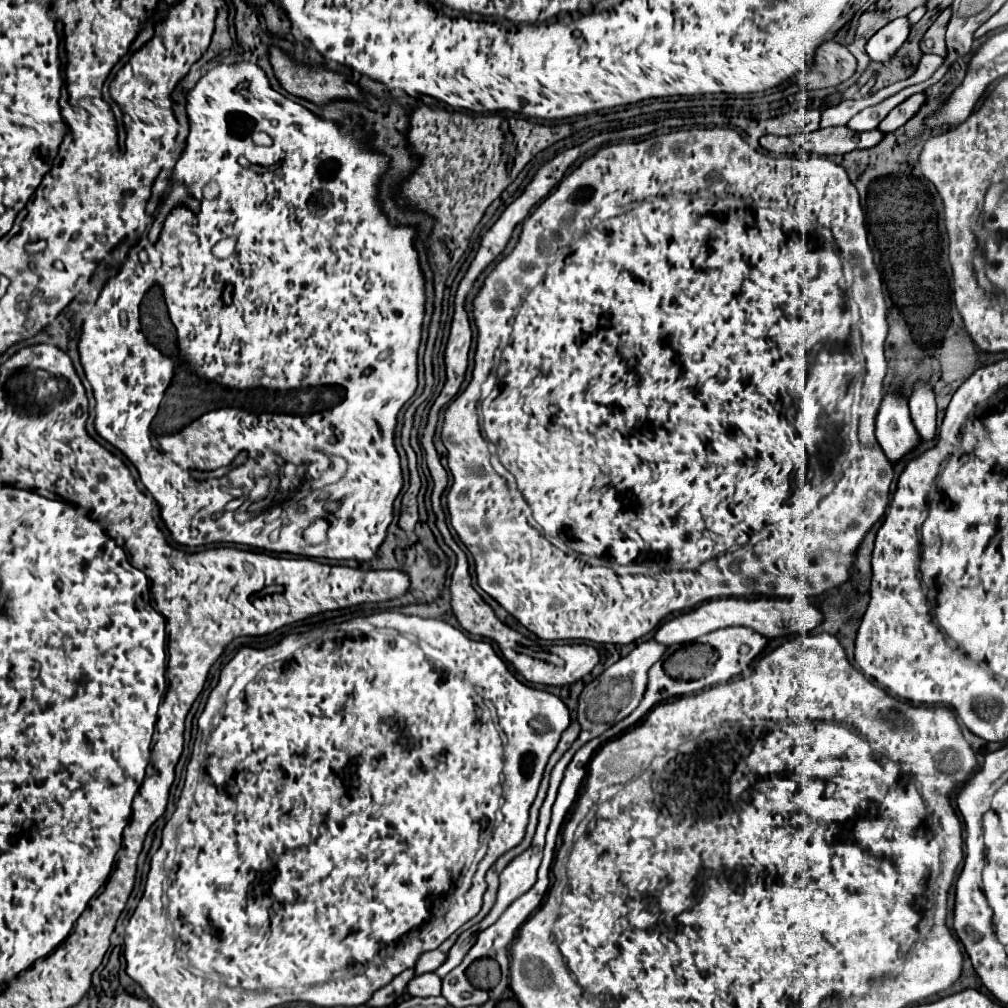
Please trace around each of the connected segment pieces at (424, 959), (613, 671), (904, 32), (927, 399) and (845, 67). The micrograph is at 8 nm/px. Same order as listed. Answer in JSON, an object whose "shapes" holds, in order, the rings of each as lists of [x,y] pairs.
{"shapes":[[[[454,937],[452,939],[448,939],[446,941],[448,945],[444,947],[438,947],[438,949],[434,949],[434,951],[430,951],[430,953],[424,953],[420,959],[418,959],[418,965],[416,965],[416,975],[422,975],[422,973],[428,973],[428,971],[436,971],[444,961],[446,961],[446,957],[448,957],[448,949],[452,947],[452,943],[454,943]]],[[[654,639],[640,643],[630,655],[616,661],[600,677],[596,677],[594,681],[590,681],[584,687],[580,701],[578,701],[578,723],[582,725],[582,731],[580,731],[580,737],[574,741],[568,755],[574,755],[574,751],[578,751],[584,743],[602,735],[604,731],[614,727],[618,721],[626,719],[640,705],[644,691],[646,691],[646,683],[648,683],[648,671],[656,661],[662,659],[664,653],[666,653],[666,645],[662,645]]],[[[906,17],[894,19],[886,27],[882,27],[866,43],[866,51],[868,51],[870,59],[878,61],[878,63],[888,61],[902,47],[902,43],[908,39],[908,33],[910,33],[910,23]]],[[[918,381],[910,397],[910,417],[920,437],[932,441],[936,437],[936,401],[930,385]]],[[[826,41],[816,49],[816,63],[806,75],[810,89],[834,87],[850,79],[856,71],[854,55],[836,41]]]]}

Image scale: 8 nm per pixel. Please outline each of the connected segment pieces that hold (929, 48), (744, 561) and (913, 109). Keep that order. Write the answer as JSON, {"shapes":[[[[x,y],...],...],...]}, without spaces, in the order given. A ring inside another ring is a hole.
{"shapes":[[[[944,9],[938,19],[932,23],[932,27],[928,29],[928,33],[922,37],[922,51],[924,53],[934,53],[940,57],[946,57],[946,43],[944,43],[944,33],[946,33],[946,25],[950,21],[950,13],[952,9]]],[[[713,126],[713,127],[686,127],[686,128],[680,128],[680,129],[677,129],[677,130],[675,130],[675,129],[672,129],[672,130],[671,130],[671,131],[670,131],[670,132],[669,132],[669,133],[666,133],[666,134],[662,134],[662,135],[656,135],[656,137],[648,137],[648,139],[641,139],[641,140],[635,140],[635,141],[627,141],[627,140],[622,140],[622,141],[619,141],[619,142],[615,142],[615,143],[610,143],[610,144],[608,144],[608,145],[607,145],[607,144],[606,144],[606,145],[604,145],[604,146],[602,146],[602,147],[601,147],[601,148],[600,148],[600,149],[598,149],[598,151],[596,151],[596,153],[594,153],[594,155],[592,155],[592,157],[588,157],[588,159],[584,159],[584,161],[582,161],[582,163],[580,163],[580,165],[578,165],[578,167],[576,167],[576,169],[574,169],[574,171],[572,171],[572,173],[570,173],[570,175],[566,175],[566,177],[564,177],[564,179],[562,179],[562,181],[560,181],[560,185],[558,185],[558,187],[556,187],[556,191],[554,191],[554,193],[550,193],[550,195],[548,195],[548,197],[546,197],[546,199],[544,199],[544,201],[542,201],[542,205],[540,205],[540,207],[538,207],[538,209],[536,209],[536,211],[534,211],[534,213],[532,213],[532,215],[530,215],[530,217],[528,217],[528,219],[526,219],[526,221],[524,221],[524,229],[522,229],[522,233],[520,233],[520,241],[518,241],[518,245],[516,245],[516,247],[514,247],[514,251],[512,251],[512,253],[510,253],[510,255],[508,255],[508,257],[504,257],[504,259],[502,259],[502,261],[500,261],[500,263],[498,263],[498,265],[496,265],[496,267],[494,267],[494,269],[492,269],[492,271],[490,271],[490,273],[488,273],[488,275],[486,275],[486,279],[484,279],[484,285],[482,285],[482,289],[480,289],[480,291],[478,291],[478,295],[476,295],[476,297],[474,297],[474,301],[472,301],[472,313],[474,313],[474,323],[476,323],[476,329],[478,329],[478,345],[476,345],[476,365],[474,365],[474,373],[472,373],[472,381],[470,381],[470,385],[468,385],[468,387],[466,387],[466,389],[464,389],[464,391],[462,391],[462,393],[460,393],[460,395],[458,395],[458,397],[456,397],[456,399],[452,399],[452,401],[450,401],[450,403],[448,403],[448,407],[446,407],[446,413],[444,413],[444,425],[442,425],[442,443],[444,443],[444,445],[446,445],[446,449],[448,449],[448,465],[450,465],[450,471],[452,471],[452,475],[454,475],[454,483],[452,483],[452,487],[450,487],[450,491],[448,491],[448,495],[446,495],[446,507],[448,507],[448,513],[450,513],[450,523],[452,523],[452,527],[454,527],[454,531],[456,531],[456,533],[458,533],[458,537],[460,537],[460,539],[462,539],[462,543],[464,543],[464,545],[466,545],[466,547],[468,547],[468,551],[470,551],[470,553],[472,553],[472,557],[474,557],[474,563],[476,563],[476,579],[478,579],[478,585],[480,585],[480,587],[482,587],[482,589],[484,589],[484,591],[486,591],[486,593],[488,593],[488,595],[490,595],[490,597],[492,597],[492,599],[494,599],[494,601],[498,601],[498,603],[500,603],[500,605],[502,605],[502,607],[504,607],[504,609],[506,609],[506,611],[508,611],[508,613],[510,613],[510,615],[512,615],[512,617],[516,617],[516,619],[518,619],[518,621],[520,621],[520,623],[522,623],[522,625],[524,625],[524,627],[526,627],[526,629],[528,629],[528,631],[530,631],[530,633],[534,633],[534,635],[536,635],[536,637],[538,637],[538,639],[544,639],[544,641],[592,641],[592,643],[618,643],[618,645],[628,645],[628,643],[634,643],[634,641],[636,641],[636,639],[640,639],[640,637],[644,637],[644,635],[648,635],[648,633],[650,633],[650,631],[654,631],[654,629],[656,629],[656,627],[658,627],[658,625],[660,625],[660,623],[662,623],[662,619],[666,619],[666,617],[668,617],[668,615],[670,615],[670,613],[678,613],[678,611],[688,611],[688,609],[692,609],[692,607],[696,607],[696,605],[700,605],[700,603],[704,603],[704,601],[710,601],[710,599],[720,599],[720,597],[750,597],[750,595],[768,595],[768,597],[796,597],[796,595],[806,595],[806,597],[816,597],[816,595],[822,595],[822,593],[824,593],[824,591],[828,591],[828,589],[834,589],[834,587],[840,587],[840,585],[842,585],[842,583],[846,583],[846,581],[848,581],[848,579],[850,579],[850,569],[852,569],[852,563],[854,563],[854,559],[856,559],[856,551],[858,551],[858,547],[860,547],[860,543],[862,543],[862,541],[864,541],[864,537],[866,537],[866,535],[868,535],[868,531],[870,531],[870,529],[872,529],[872,525],[874,525],[874,523],[876,523],[876,521],[878,521],[878,519],[880,519],[880,517],[882,517],[882,515],[884,515],[884,511],[886,511],[886,505],[888,505],[888,493],[890,493],[890,483],[892,483],[892,479],[894,479],[894,469],[892,469],[892,463],[890,463],[890,461],[888,461],[888,459],[886,459],[886,455],[884,455],[884,453],[882,453],[882,447],[880,447],[880,445],[878,445],[878,441],[876,441],[876,437],[874,437],[874,429],[876,429],[876,415],[878,415],[878,409],[880,409],[880,403],[882,403],[882,397],[884,397],[884,393],[882,393],[882,381],[884,381],[884,377],[886,377],[886,371],[888,371],[888,365],[886,365],[886,357],[884,357],[884,341],[886,341],[886,335],[888,335],[888,321],[886,321],[886,311],[888,311],[888,307],[886,307],[886,301],[884,301],[884,293],[883,293],[883,287],[882,287],[882,286],[883,286],[883,281],[882,281],[882,277],[880,277],[880,271],[878,271],[878,269],[876,269],[876,265],[874,265],[874,253],[872,253],[872,249],[870,249],[870,245],[869,245],[869,242],[868,242],[868,229],[867,229],[867,226],[866,226],[866,225],[864,225],[864,211],[862,211],[862,207],[860,207],[860,201],[858,201],[858,191],[856,191],[856,187],[854,187],[854,185],[852,185],[852,183],[850,183],[850,179],[848,179],[848,175],[846,175],[846,171],[844,171],[844,167],[840,167],[840,165],[836,165],[836,163],[834,163],[834,161],[832,161],[832,160],[831,160],[831,159],[829,159],[829,156],[833,156],[833,155],[812,155],[812,153],[792,153],[792,155],[788,155],[788,153],[786,153],[786,155],[780,155],[780,153],[772,153],[772,151],[768,151],[768,149],[764,149],[764,150],[765,150],[765,153],[767,153],[767,154],[766,154],[766,155],[762,155],[762,153],[758,153],[758,151],[754,151],[754,149],[752,149],[752,147],[750,147],[750,145],[748,145],[748,143],[746,143],[746,141],[744,141],[744,139],[742,139],[742,137],[740,137],[740,133],[738,133],[738,131],[734,131],[734,128],[732,128],[732,127],[728,127],[728,126],[721,126],[721,127],[719,127],[719,126]],[[568,550],[569,550],[569,551],[573,551],[573,554],[569,554],[569,555],[564,555],[564,554],[566,554],[566,551],[568,551]],[[581,555],[583,555],[583,556],[586,556],[586,555],[596,555],[596,556],[588,556],[588,557],[602,557],[602,559],[603,559],[603,560],[604,560],[604,565],[600,565],[600,566],[595,566],[595,567],[590,567],[590,566],[593,566],[593,565],[586,565],[586,563],[582,563],[582,561],[580,561],[580,556],[581,556]]],[[[918,93],[918,95],[912,95],[910,99],[906,99],[904,103],[900,103],[898,107],[894,107],[888,117],[878,125],[880,131],[884,133],[890,133],[890,131],[896,131],[898,127],[902,127],[904,123],[908,123],[918,111],[920,107],[926,103],[926,93]]]]}

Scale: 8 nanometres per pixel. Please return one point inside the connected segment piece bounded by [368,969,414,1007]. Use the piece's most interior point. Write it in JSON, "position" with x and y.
{"position":[387,995]}

